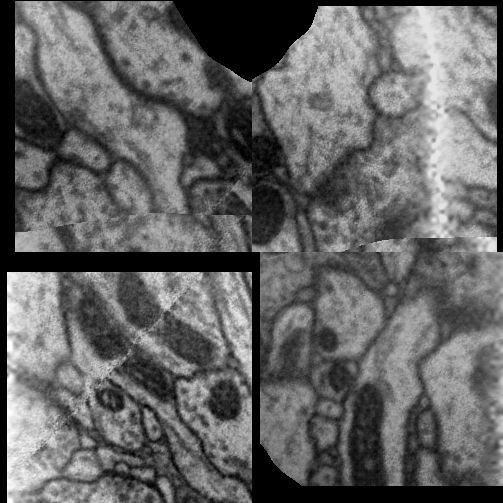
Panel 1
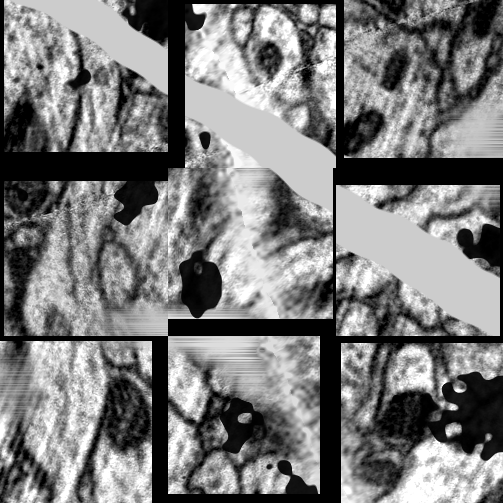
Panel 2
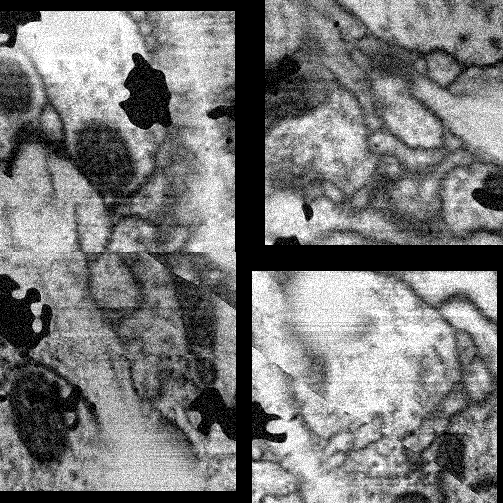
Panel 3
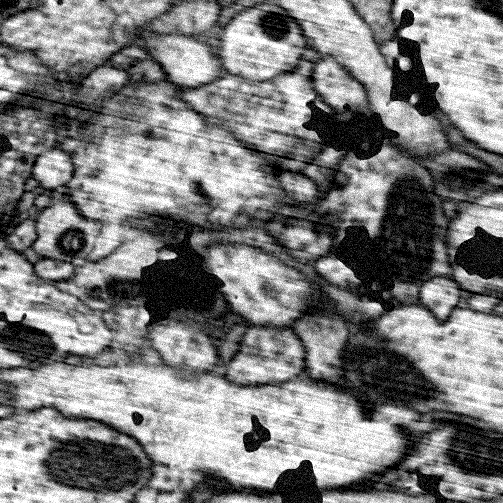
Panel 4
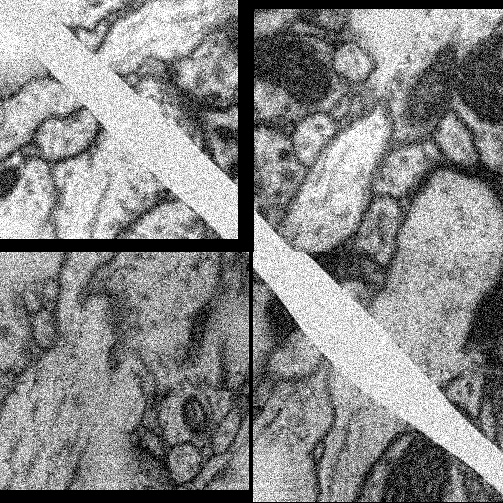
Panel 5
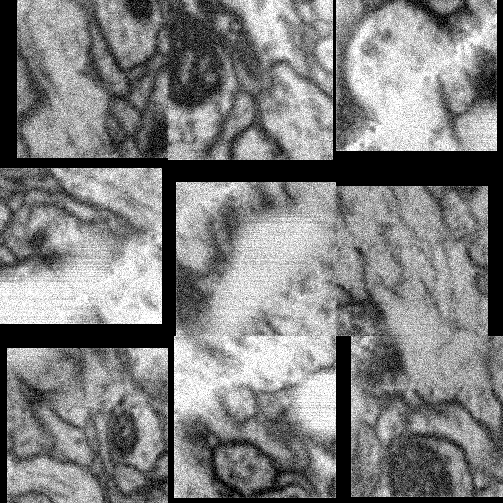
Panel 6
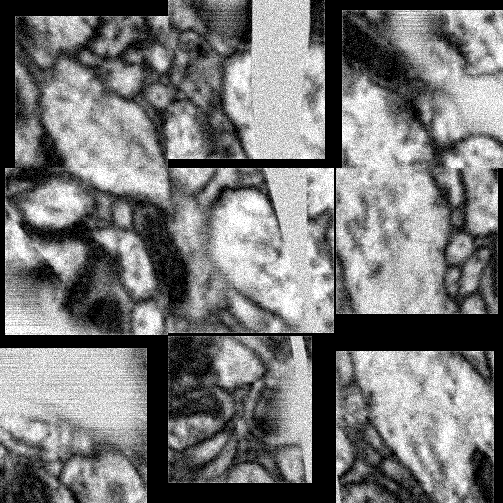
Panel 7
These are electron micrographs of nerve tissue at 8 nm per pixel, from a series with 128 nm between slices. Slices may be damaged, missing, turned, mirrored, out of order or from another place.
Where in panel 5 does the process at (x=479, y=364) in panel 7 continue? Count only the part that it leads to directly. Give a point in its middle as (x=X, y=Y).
(x=45, y=329)

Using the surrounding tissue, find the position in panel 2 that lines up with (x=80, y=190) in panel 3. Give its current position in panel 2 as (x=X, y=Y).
(x=92, y=409)

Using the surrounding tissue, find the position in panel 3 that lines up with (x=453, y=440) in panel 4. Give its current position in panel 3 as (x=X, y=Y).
(x=25, y=115)

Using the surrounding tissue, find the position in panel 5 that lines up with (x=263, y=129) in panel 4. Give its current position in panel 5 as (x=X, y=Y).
(x=107, y=205)

